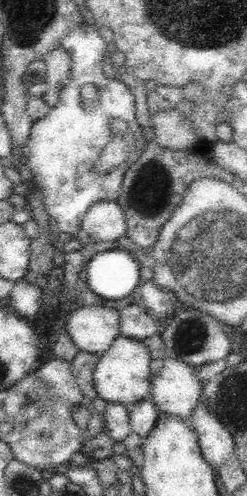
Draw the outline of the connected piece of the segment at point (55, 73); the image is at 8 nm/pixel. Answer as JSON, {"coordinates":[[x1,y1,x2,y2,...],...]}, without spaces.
{"coordinates":[[59,47,43,57,46,63,46,92,42,99,52,109,59,101,62,90,71,79,71,57,64,49]]}

